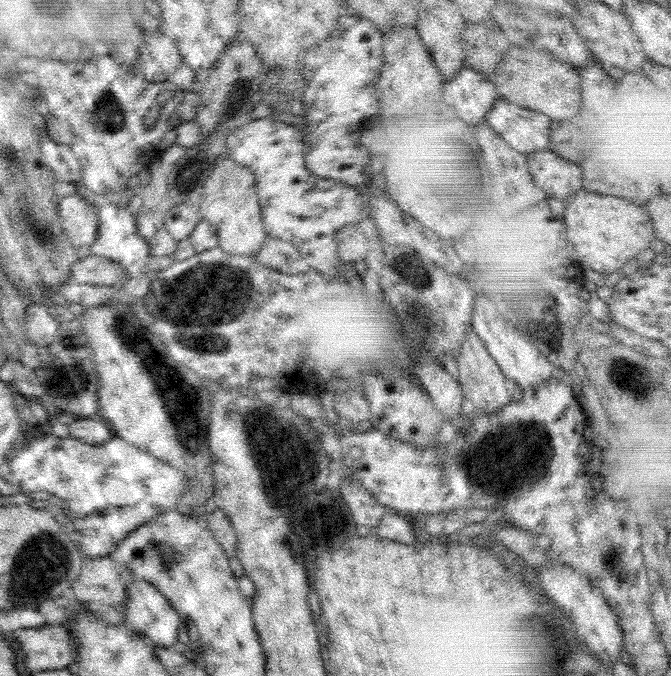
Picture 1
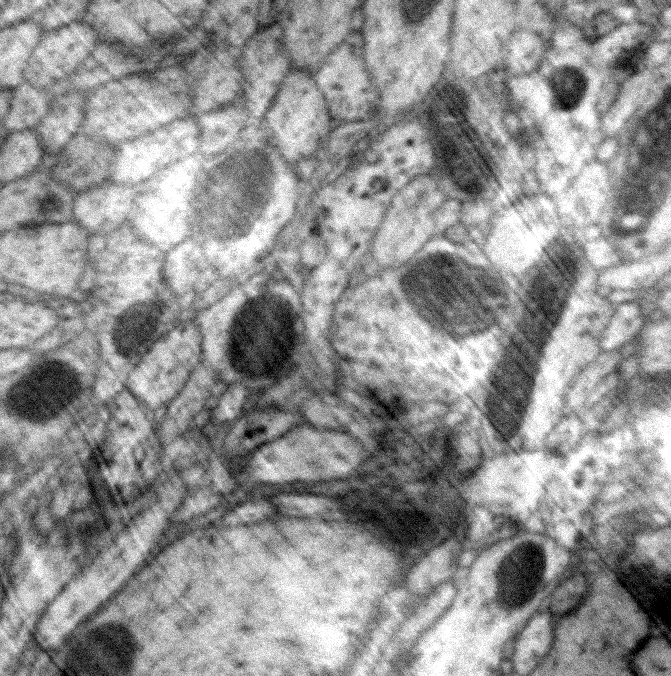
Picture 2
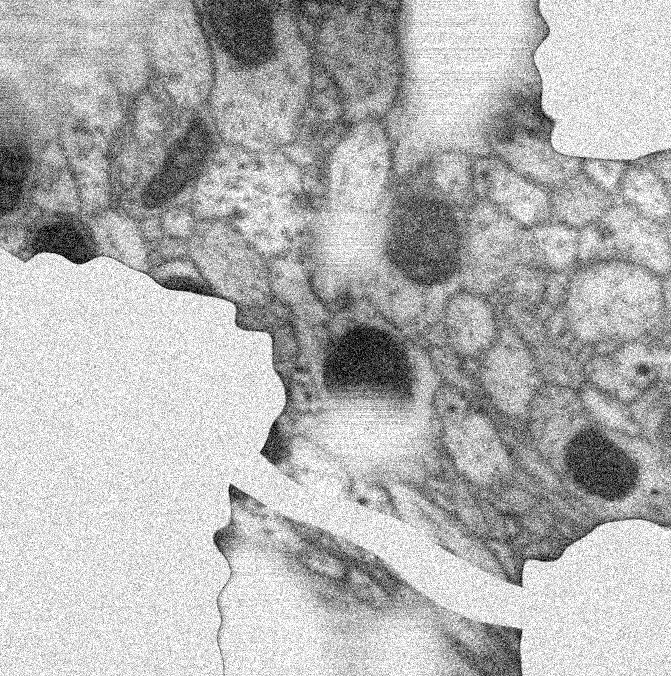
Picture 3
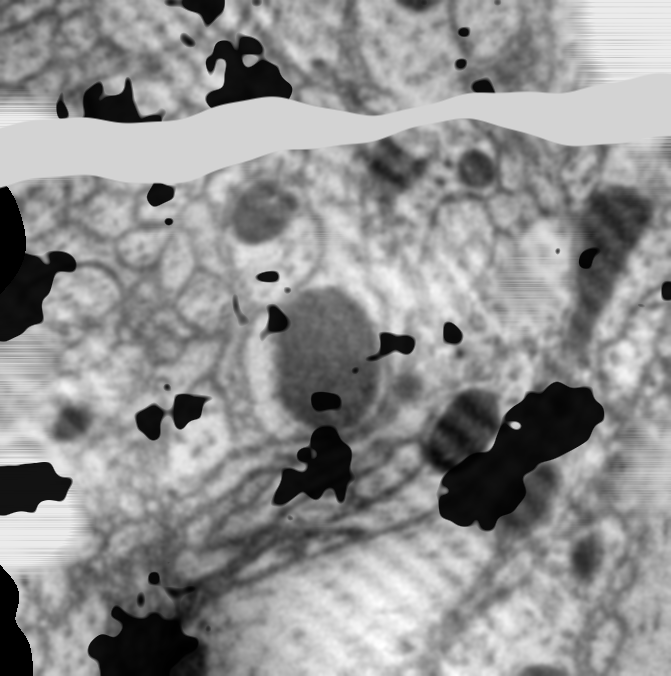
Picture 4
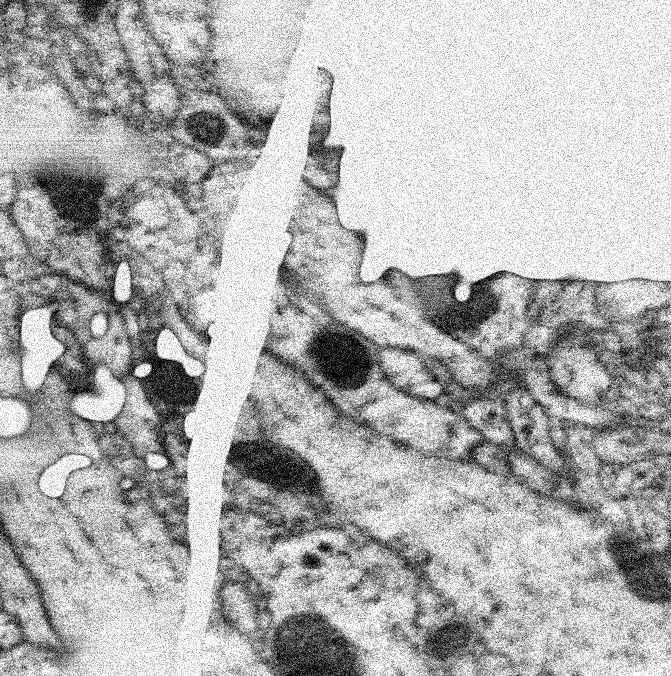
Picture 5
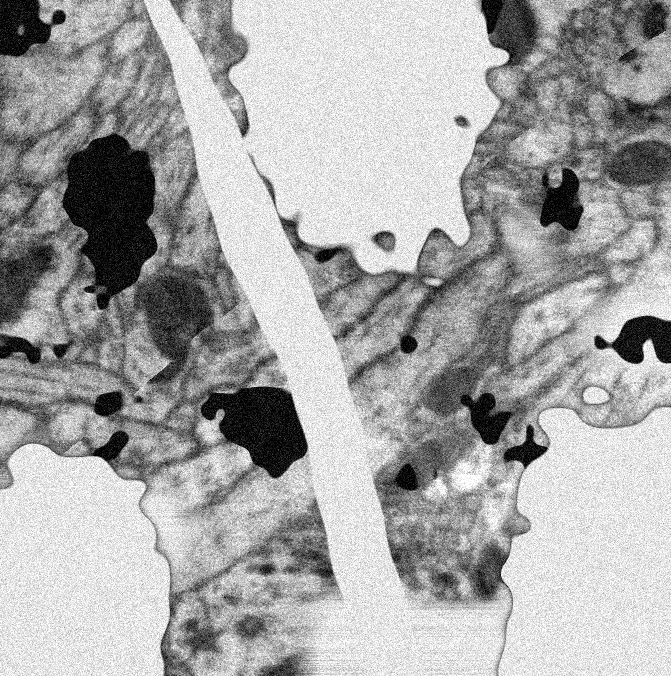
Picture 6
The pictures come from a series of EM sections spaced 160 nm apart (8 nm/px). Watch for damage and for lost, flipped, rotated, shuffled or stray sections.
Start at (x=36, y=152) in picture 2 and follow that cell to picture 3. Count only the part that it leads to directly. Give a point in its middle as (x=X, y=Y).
(x=646, y=194)

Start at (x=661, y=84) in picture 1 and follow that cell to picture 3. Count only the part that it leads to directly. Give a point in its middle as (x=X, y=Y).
(x=670, y=165)

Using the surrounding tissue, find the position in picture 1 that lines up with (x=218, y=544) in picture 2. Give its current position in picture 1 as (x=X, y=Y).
(x=427, y=577)

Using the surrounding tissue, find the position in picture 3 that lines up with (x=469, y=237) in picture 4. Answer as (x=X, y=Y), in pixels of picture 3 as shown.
(x=223, y=278)

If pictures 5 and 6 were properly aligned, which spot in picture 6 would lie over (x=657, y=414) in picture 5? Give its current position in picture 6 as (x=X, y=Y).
(x=4, y=443)

